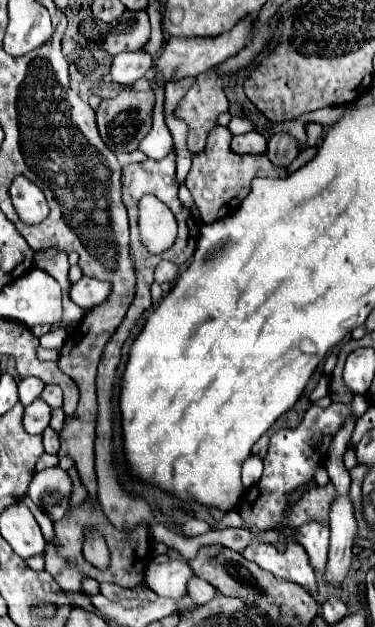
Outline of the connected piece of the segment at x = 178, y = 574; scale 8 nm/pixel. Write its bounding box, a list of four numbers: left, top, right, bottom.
[145,560,193,599]

